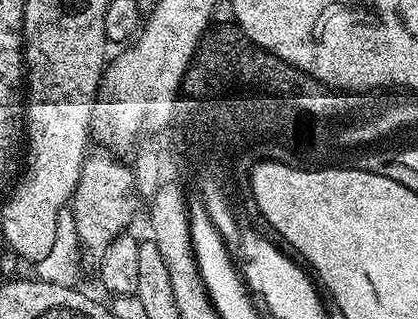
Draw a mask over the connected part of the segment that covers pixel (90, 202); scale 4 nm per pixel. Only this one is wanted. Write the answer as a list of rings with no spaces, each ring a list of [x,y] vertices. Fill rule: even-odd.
[[[96,148],[85,157],[76,191],[72,193],[71,207],[74,214],[75,227],[78,232],[81,251],[92,260],[98,260],[106,248],[118,235],[129,229],[132,217],[136,214],[136,198],[138,191],[135,184],[133,167],[123,166],[117,155]]]

